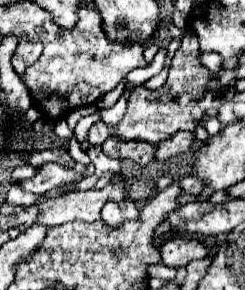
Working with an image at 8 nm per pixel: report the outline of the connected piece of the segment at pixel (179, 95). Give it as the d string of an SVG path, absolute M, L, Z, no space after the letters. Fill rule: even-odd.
M185 29L183 43L175 51L175 57L173 57L171 69L169 69L169 79L165 81L165 85L159 91L135 87L127 99L127 113L119 121L119 125L107 127L103 121L93 123L93 127L89 129L89 137L87 137L89 147L101 147L103 141L109 137L117 137L121 141L139 141L141 139L141 141L159 143L163 139L169 139L171 135L175 135L181 129L193 131L197 123L191 119L191 109L197 105L201 95L205 95L205 91L207 91L205 83L209 81L209 75L211 73L199 63L197 37L191 33L191 29ZM191 79L193 79L193 83L191 83Z

